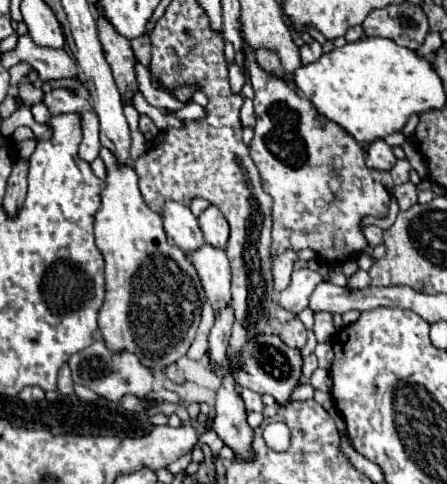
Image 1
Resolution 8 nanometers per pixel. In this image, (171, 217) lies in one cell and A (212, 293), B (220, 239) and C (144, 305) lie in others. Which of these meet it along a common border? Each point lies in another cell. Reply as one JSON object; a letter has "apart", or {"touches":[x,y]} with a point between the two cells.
{"A":{"touches":[196,248]},"B":{"touches":[200,230]},"C":{"touches":[170,239]}}

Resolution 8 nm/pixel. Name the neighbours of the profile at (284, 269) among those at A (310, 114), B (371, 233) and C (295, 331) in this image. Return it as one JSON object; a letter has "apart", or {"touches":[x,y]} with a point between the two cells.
{"A":{"touches":[285,251]},"B":"apart","C":"apart"}

